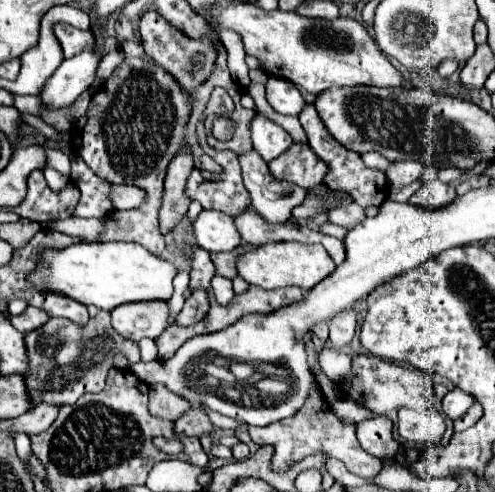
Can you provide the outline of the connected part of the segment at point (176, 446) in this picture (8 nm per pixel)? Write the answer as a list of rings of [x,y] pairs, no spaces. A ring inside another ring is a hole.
[[[156,438],[154,444],[156,444],[158,450],[168,452],[168,454],[176,454],[178,450],[182,450],[182,444],[180,442],[170,442],[170,440],[164,440],[164,438]]]

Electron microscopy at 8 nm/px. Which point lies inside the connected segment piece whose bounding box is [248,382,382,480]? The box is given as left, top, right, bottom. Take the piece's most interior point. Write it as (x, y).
(314, 428)

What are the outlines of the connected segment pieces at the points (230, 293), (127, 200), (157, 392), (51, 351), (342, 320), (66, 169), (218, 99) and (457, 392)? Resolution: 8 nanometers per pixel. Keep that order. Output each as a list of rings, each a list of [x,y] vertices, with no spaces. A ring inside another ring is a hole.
[[[214,276],[212,278],[212,290],[216,296],[216,302],[222,306],[226,306],[232,298],[234,298],[234,290],[232,290],[232,280],[226,280],[222,276]]]
[[[114,186],[110,198],[114,202],[114,210],[128,210],[142,206],[146,200],[146,192],[138,186]]]
[[[161,384],[150,389],[149,395],[149,412],[156,418],[166,418],[166,420],[176,420],[180,418],[188,408],[190,404],[176,396],[174,392],[166,390]]]
[[[100,310],[86,326],[78,326],[70,320],[50,318],[44,326],[24,336],[26,354],[30,360],[30,372],[24,376],[24,384],[30,402],[36,404],[74,404],[86,392],[100,392],[108,370],[114,366],[116,354],[126,356],[130,362],[140,360],[138,342],[122,338],[110,324],[110,312]]]
[[[350,310],[350,314],[340,314],[338,318],[330,320],[330,338],[328,342],[332,348],[346,348],[352,342],[354,328],[356,328],[356,310]]]
[[[44,148],[46,152],[46,168],[54,168],[58,172],[70,174],[70,160],[68,156],[58,148]]]
[[[214,88],[208,108],[205,109],[204,114],[218,114],[218,116],[230,116],[234,112],[234,102],[232,98],[222,90],[222,88]]]
[[[454,388],[454,390],[450,390],[450,392],[444,396],[444,400],[442,400],[442,410],[444,410],[444,414],[446,414],[448,418],[456,420],[456,418],[460,418],[460,416],[472,406],[472,402],[474,402],[474,398],[472,398],[470,394],[462,392],[460,388]]]

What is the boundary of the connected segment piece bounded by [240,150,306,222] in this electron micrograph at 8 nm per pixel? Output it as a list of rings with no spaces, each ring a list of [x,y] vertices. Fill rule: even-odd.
[[[254,150],[240,156],[240,166],[252,208],[268,222],[286,222],[292,216],[290,210],[306,196],[306,190],[298,184],[274,178],[266,160]]]

